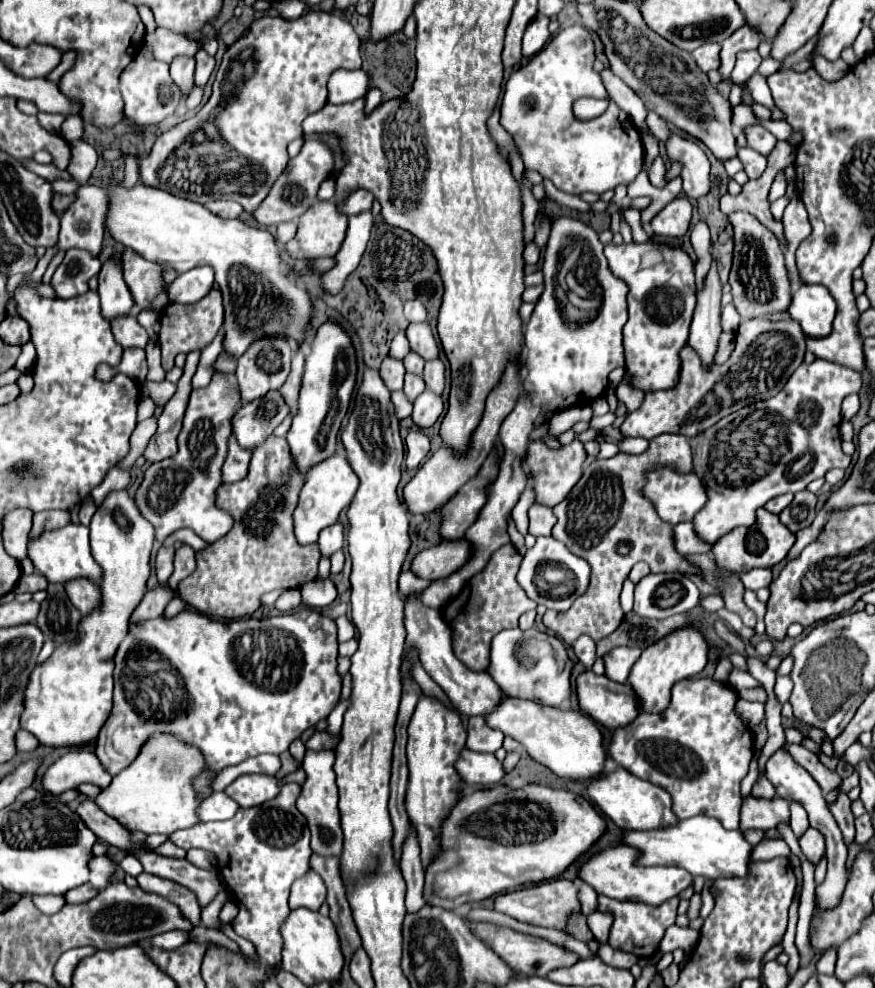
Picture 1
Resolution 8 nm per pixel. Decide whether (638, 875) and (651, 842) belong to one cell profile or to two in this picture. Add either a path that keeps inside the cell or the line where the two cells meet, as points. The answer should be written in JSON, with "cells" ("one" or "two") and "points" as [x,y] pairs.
{"cells":"two","points":[[624,845],[629,845],[640,851],[640,865],[676,866],[685,869],[694,877]]}

